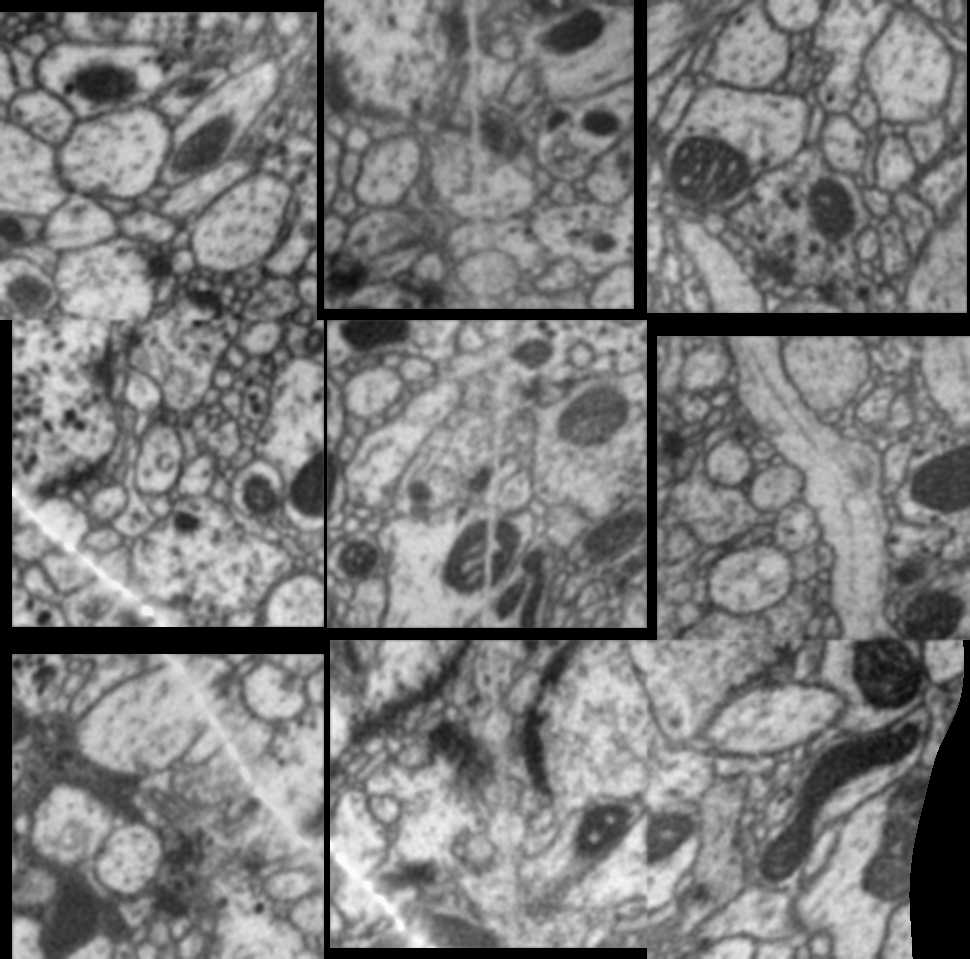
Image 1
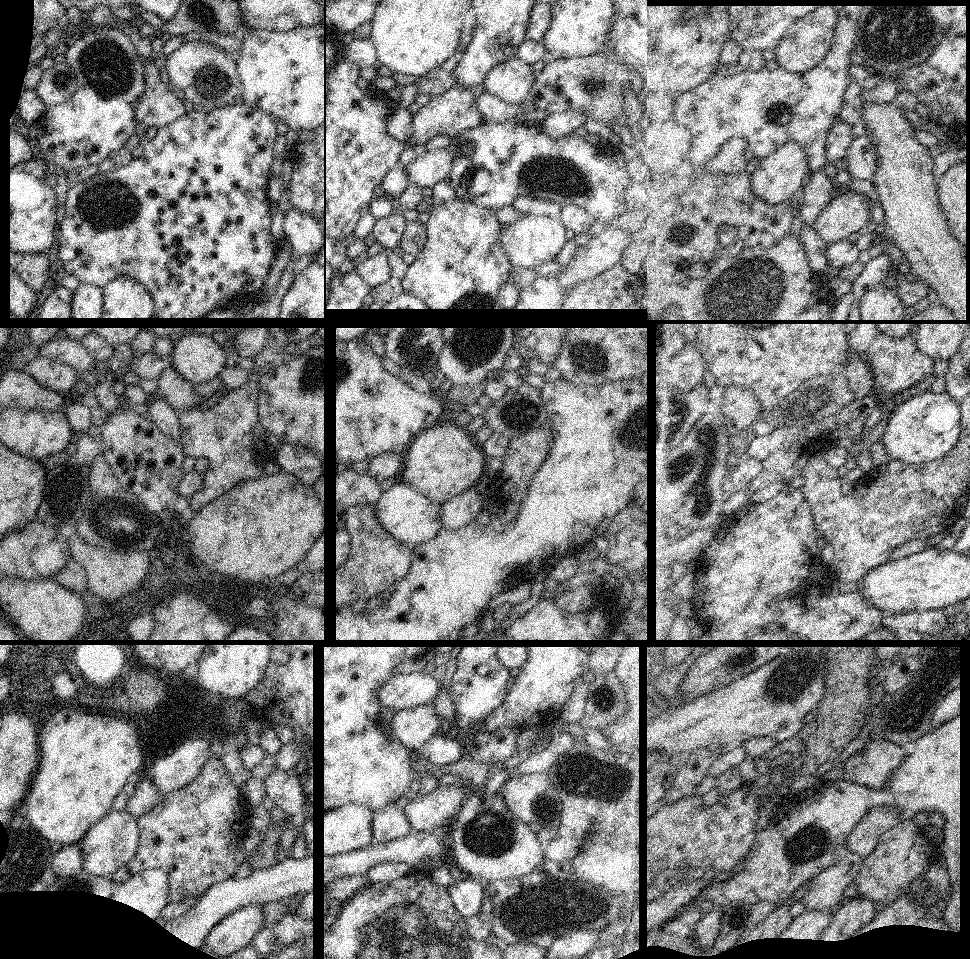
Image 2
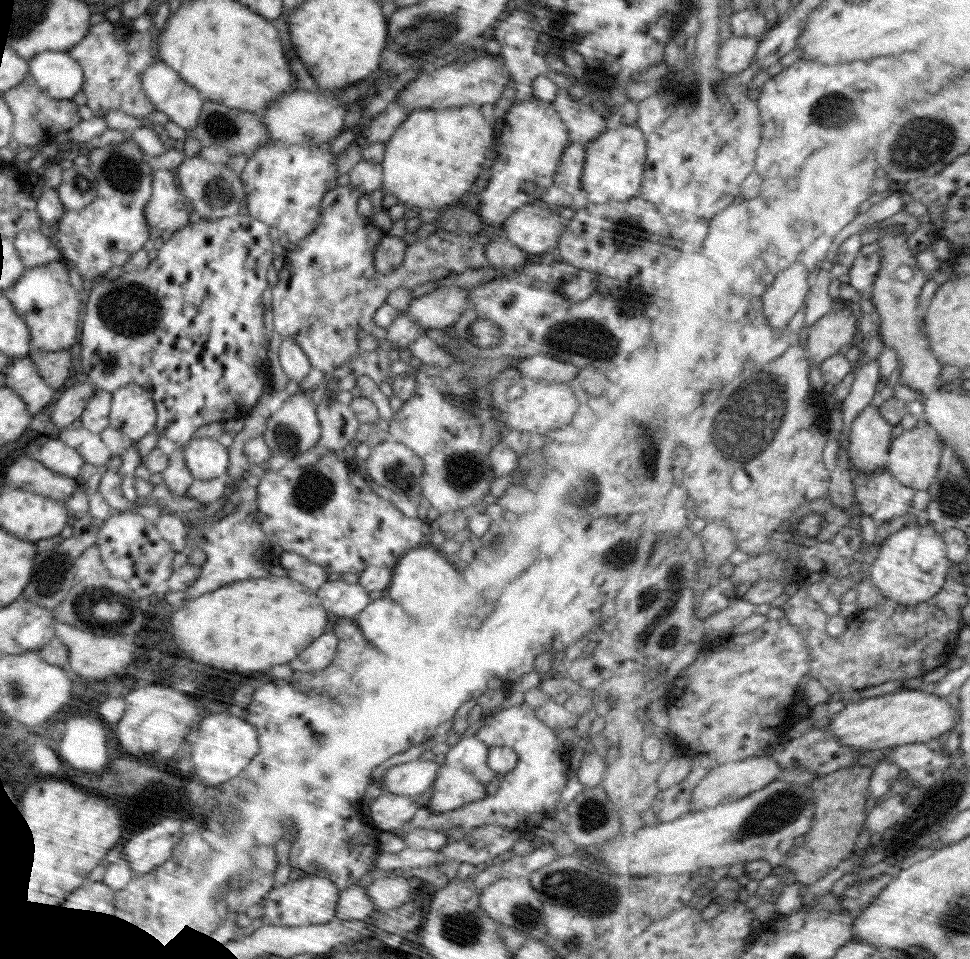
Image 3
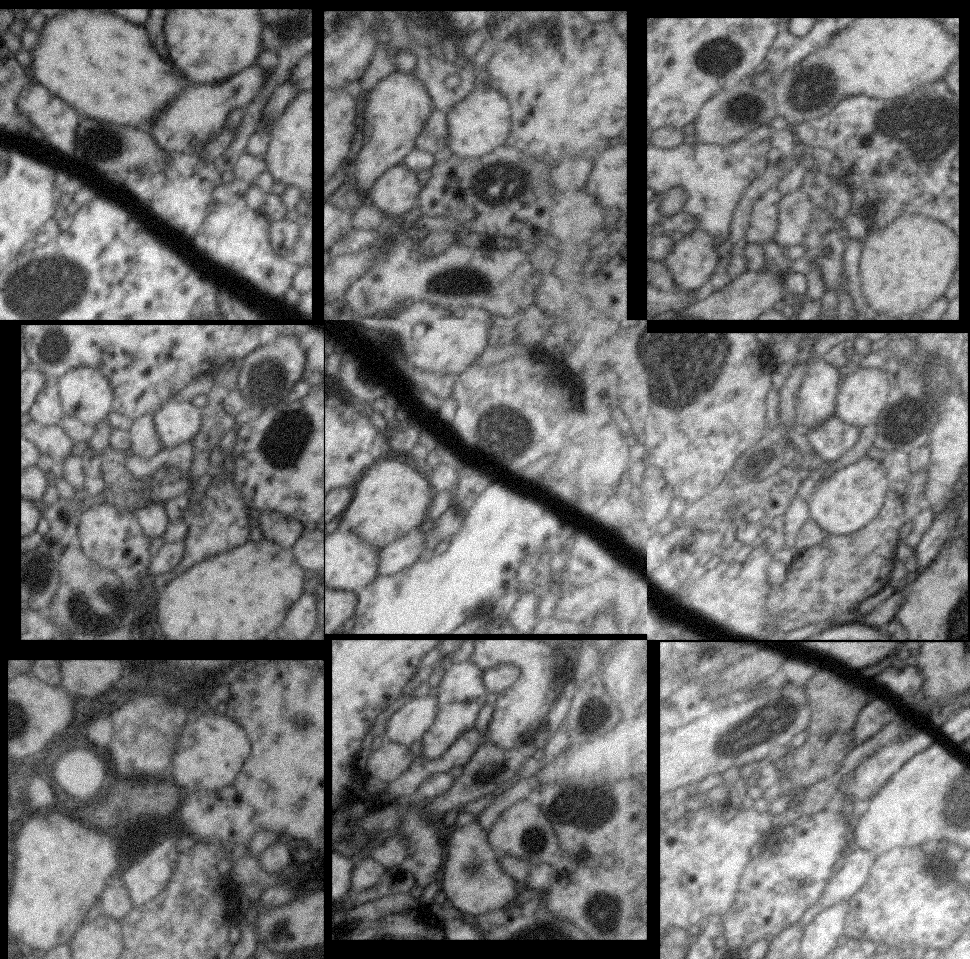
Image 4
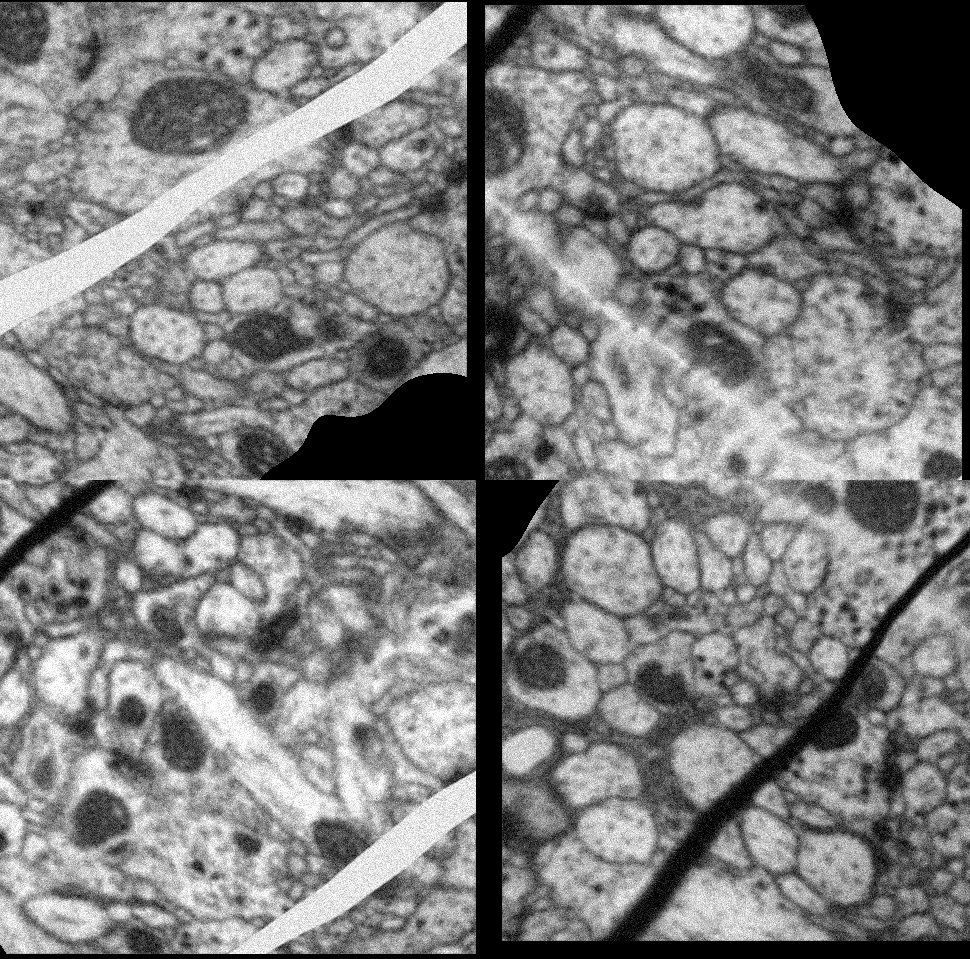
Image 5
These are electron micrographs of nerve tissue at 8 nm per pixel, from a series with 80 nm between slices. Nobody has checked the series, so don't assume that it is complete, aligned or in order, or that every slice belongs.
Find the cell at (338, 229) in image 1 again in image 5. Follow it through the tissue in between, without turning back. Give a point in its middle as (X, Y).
(650, 249)

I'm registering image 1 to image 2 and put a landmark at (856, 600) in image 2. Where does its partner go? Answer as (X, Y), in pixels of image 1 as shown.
(689, 754)

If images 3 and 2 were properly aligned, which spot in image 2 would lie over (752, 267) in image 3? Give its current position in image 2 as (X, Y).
(733, 155)

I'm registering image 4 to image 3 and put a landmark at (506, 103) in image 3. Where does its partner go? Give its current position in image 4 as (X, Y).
(367, 77)

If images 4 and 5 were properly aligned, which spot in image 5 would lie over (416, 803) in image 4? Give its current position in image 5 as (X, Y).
(99, 560)

